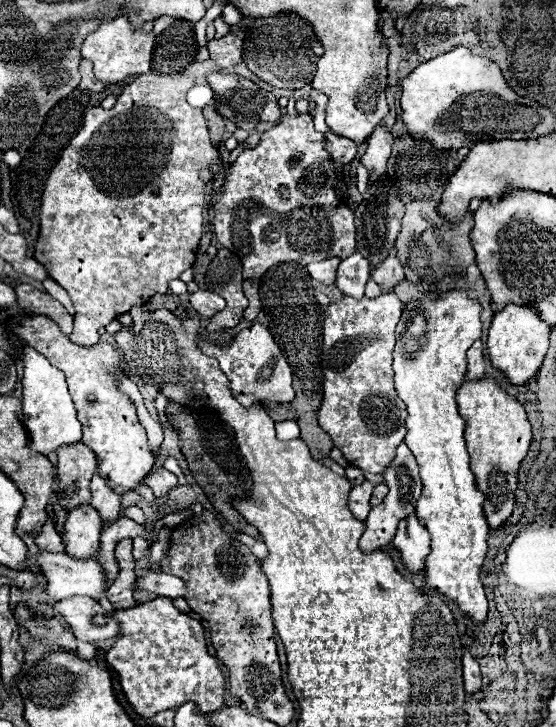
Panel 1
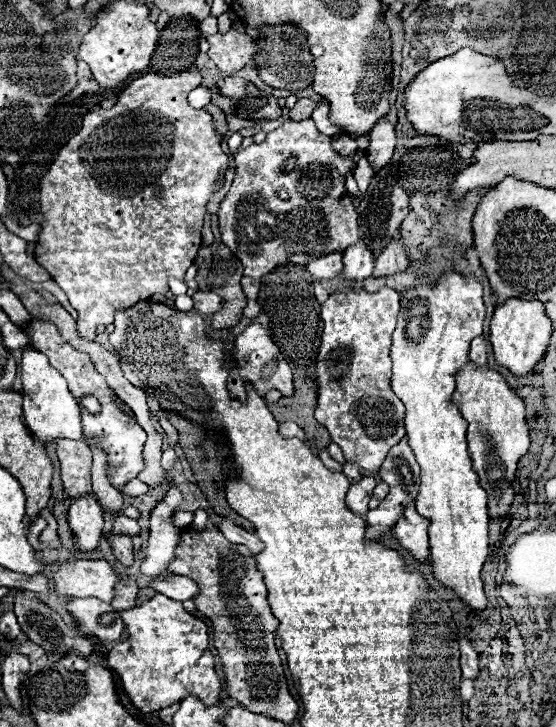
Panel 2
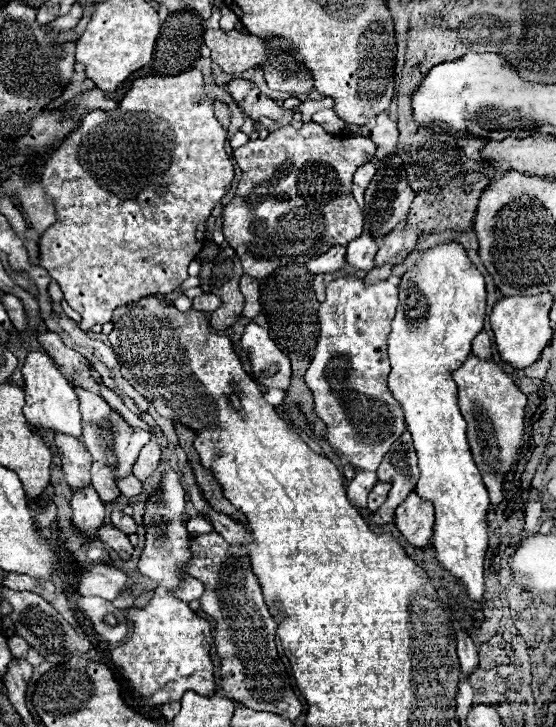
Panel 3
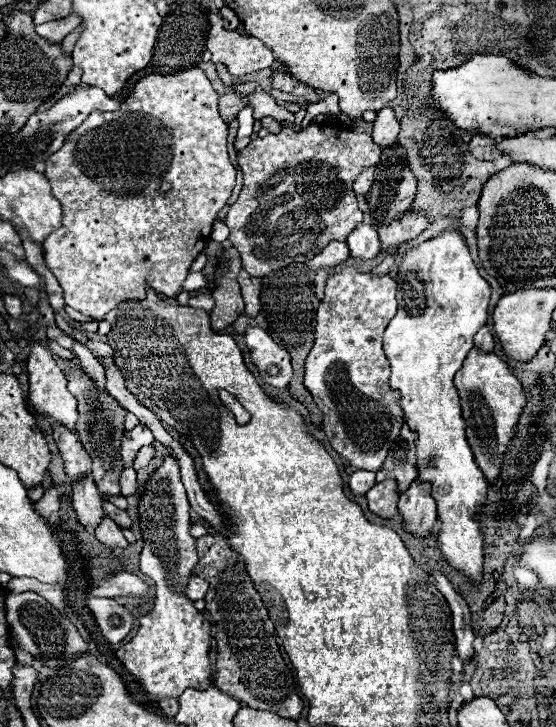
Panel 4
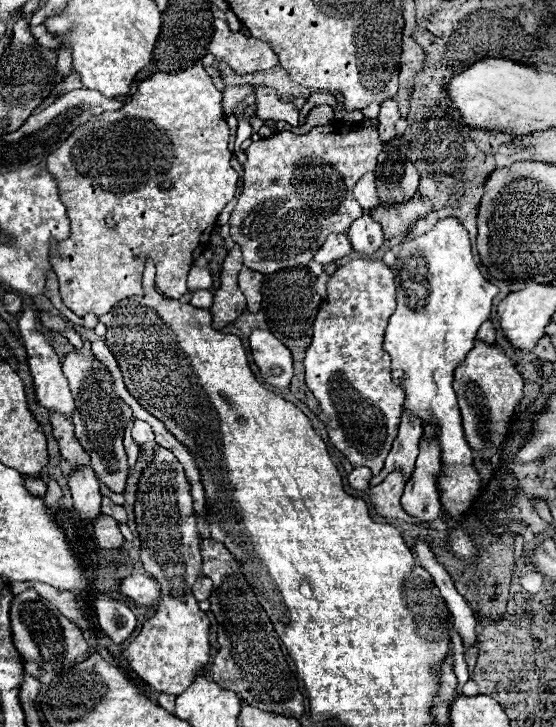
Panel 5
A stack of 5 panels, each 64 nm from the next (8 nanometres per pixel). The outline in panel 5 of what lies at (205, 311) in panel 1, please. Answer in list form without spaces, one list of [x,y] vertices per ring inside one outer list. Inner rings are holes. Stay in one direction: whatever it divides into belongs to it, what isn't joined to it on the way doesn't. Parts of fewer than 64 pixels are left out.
[[[194,290],[190,304],[196,306],[196,308],[206,308],[208,310],[212,306],[212,294],[208,290]]]

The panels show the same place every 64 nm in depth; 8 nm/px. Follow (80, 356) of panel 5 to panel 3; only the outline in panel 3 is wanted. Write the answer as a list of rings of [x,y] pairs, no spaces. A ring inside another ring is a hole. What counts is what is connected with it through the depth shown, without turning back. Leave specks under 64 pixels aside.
[[[76,388],[76,396],[80,400],[80,412],[82,412],[82,436],[80,440],[86,442],[86,448],[90,450],[92,458],[94,458],[94,464],[92,464],[92,488],[98,492],[100,500],[104,504],[114,504],[116,498],[120,496],[120,490],[116,486],[116,480],[112,478],[112,472],[114,472],[114,452],[112,452],[112,432],[108,430],[106,426],[106,418],[110,416],[112,408],[96,394],[88,392],[88,390],[80,390]]]

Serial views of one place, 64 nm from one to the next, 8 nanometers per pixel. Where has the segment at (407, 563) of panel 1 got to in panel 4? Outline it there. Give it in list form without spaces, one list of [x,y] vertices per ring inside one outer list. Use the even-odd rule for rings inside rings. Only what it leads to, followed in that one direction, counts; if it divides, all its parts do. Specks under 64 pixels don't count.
[[[418,480],[398,498],[398,514],[402,516],[402,526],[416,538],[426,538],[432,534],[432,526],[436,522],[436,502],[428,494],[428,484],[420,484]]]

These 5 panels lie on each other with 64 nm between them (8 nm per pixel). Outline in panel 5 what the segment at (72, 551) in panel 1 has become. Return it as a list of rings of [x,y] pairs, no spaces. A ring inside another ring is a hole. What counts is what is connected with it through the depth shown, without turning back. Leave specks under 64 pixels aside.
[[[78,468],[70,474],[68,482],[74,498],[74,508],[78,510],[80,518],[84,522],[94,522],[100,512],[100,490],[98,490],[98,478],[94,476],[92,468]]]

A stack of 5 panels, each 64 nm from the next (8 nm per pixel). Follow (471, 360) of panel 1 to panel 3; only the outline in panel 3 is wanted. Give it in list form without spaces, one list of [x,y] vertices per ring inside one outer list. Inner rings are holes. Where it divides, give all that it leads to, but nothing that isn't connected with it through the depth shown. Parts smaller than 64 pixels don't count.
[[[480,332],[474,340],[472,340],[472,354],[480,360],[488,360],[492,356],[492,350],[490,350],[490,338],[486,332]]]

